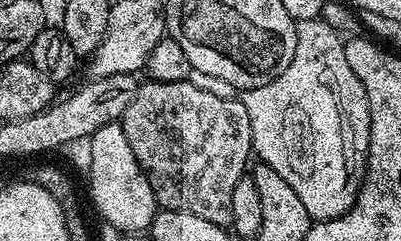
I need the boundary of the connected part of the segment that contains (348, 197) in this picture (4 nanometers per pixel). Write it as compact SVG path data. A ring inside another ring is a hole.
M321 17L297 23L296 52L292 56L292 64L288 64L288 68L284 68L284 72L280 72L280 76L276 76L276 80L272 80L266 86L241 91L240 100L248 112L248 120L252 124L253 153L257 157L259 154L262 157L259 159L265 165L276 168L276 172L280 172L280 176L284 176L284 181L295 190L296 197L303 202L304 209L308 211L310 219L314 222L327 222L346 214L354 206L354 200L358 197L358 190L362 187L362 179L366 177L366 149L370 146L370 135L368 133L370 109L368 108L368 96L364 92L356 72L352 72L352 68L348 68L348 56L346 55L343 35L330 28L326 22L322 21Z

